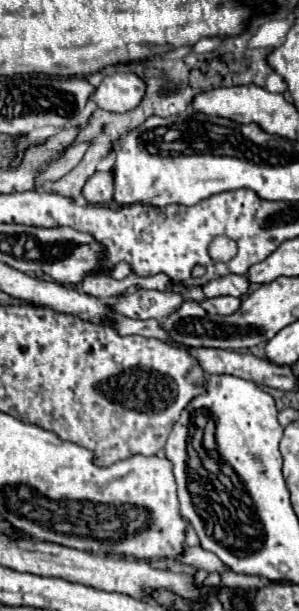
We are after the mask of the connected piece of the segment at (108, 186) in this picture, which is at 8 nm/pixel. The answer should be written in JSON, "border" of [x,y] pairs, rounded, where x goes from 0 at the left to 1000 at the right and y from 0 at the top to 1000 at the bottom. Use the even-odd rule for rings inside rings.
{"border":[[[375,280],[348,283],[314,283],[288,303],[281,303],[281,322],[294,332],[314,336],[361,336],[381,319],[381,296],[375,296]]]}

